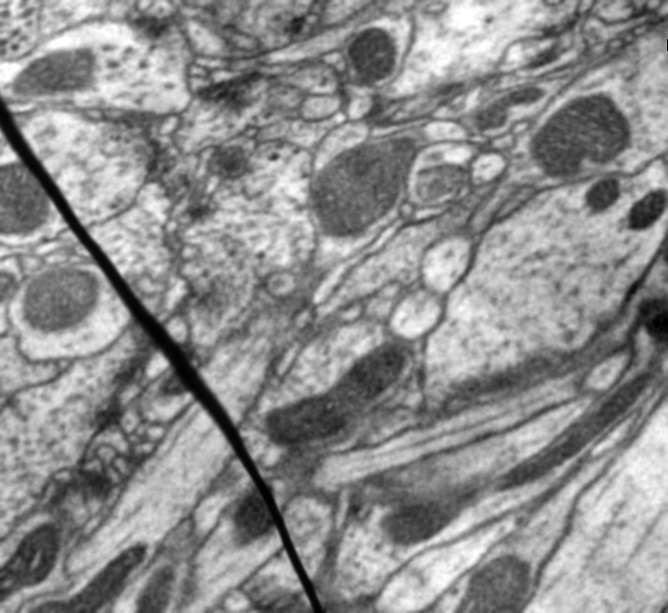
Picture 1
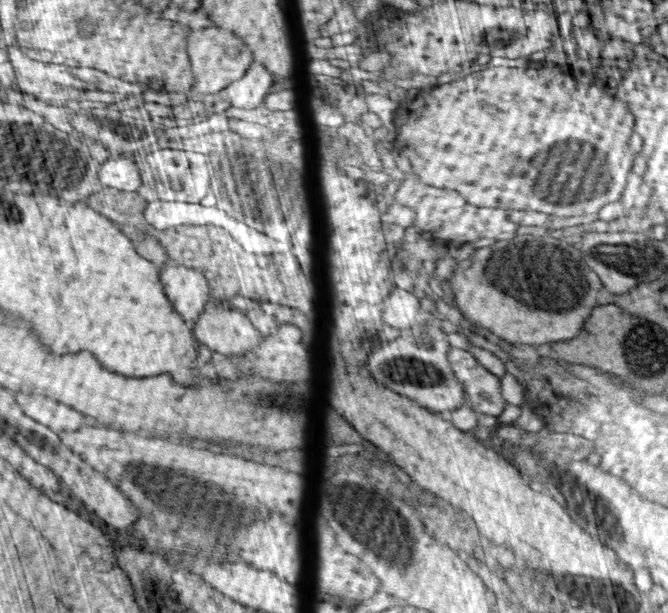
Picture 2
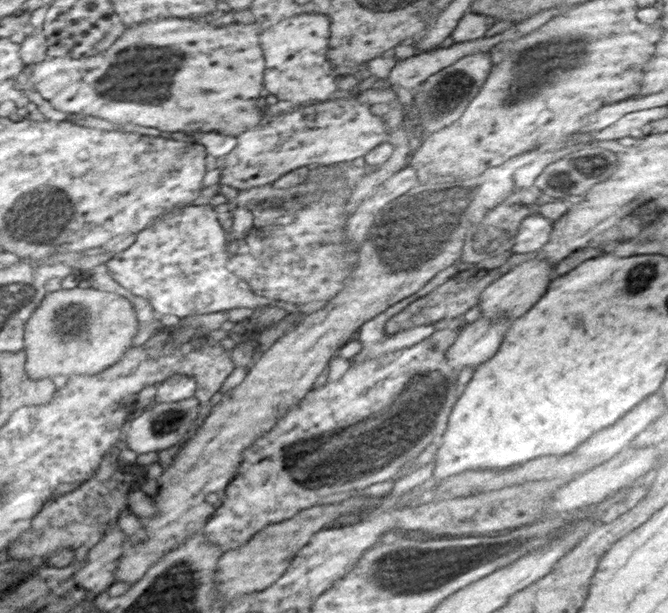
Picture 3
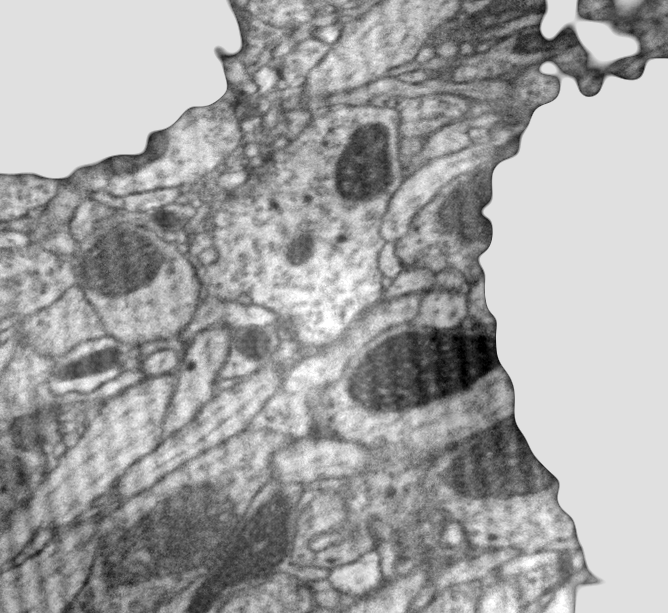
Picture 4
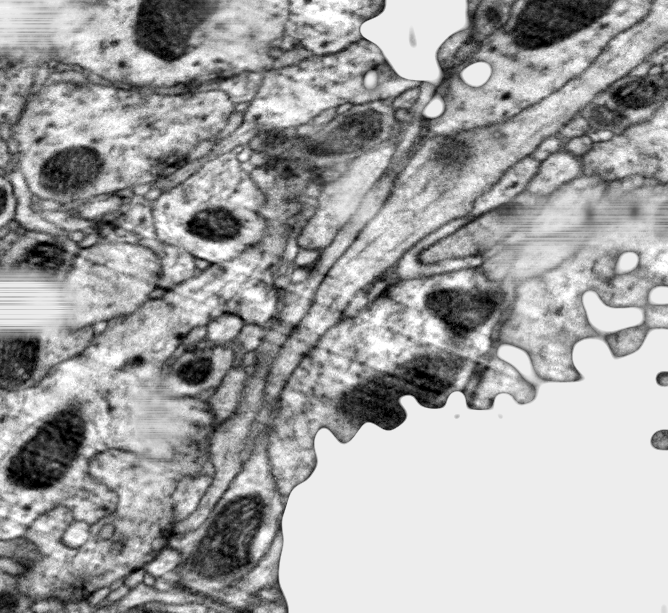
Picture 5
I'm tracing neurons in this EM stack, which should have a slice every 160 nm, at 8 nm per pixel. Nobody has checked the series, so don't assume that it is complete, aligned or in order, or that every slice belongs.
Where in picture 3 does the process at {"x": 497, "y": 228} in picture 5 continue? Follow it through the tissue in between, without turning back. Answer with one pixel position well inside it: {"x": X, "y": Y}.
{"x": 461, "y": 293}

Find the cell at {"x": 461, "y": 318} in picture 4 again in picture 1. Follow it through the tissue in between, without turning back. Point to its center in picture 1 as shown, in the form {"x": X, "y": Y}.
{"x": 414, "y": 316}

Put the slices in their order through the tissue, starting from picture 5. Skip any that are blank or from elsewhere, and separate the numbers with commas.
5, 3, 1, 2, 4

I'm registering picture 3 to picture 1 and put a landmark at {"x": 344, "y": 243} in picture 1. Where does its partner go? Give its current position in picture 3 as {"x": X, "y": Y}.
{"x": 389, "y": 286}

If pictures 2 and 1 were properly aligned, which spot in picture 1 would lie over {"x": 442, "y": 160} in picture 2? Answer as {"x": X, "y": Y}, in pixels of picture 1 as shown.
{"x": 113, "y": 192}

